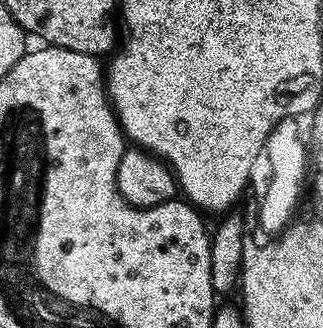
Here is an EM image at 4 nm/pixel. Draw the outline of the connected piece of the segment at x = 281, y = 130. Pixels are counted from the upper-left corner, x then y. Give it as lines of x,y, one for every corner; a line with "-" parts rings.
297,117
282,118
266,139
264,156
265,163
267,159
269,165
269,181
261,197
257,217
260,227
267,232
265,233
267,235
279,234
291,225
295,217
293,209
298,201
300,204
303,195
307,171
307,148
298,123
300,122

